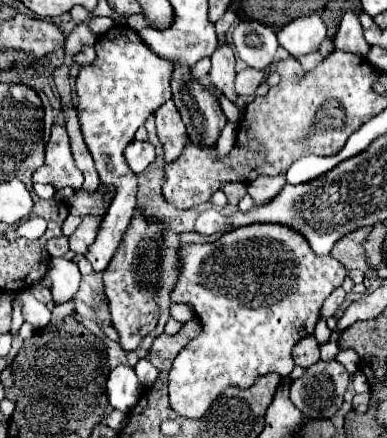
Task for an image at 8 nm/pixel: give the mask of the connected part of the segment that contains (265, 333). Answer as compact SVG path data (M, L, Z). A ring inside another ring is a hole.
M253 223L229 231L211 243L181 245L181 275L171 299L175 303L189 303L195 309L195 315L203 323L203 333L175 357L169 371L173 411L189 419L199 419L207 413L211 401L231 385L249 389L265 373L287 377L295 367L291 357L293 345L313 333L323 301L343 283L345 275L345 267L337 259L315 255L299 231L279 223Z

